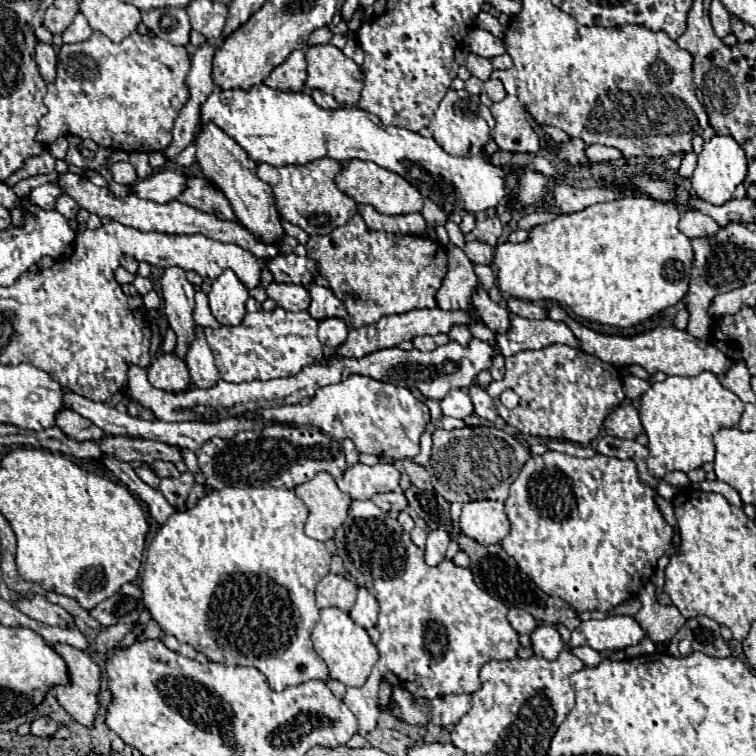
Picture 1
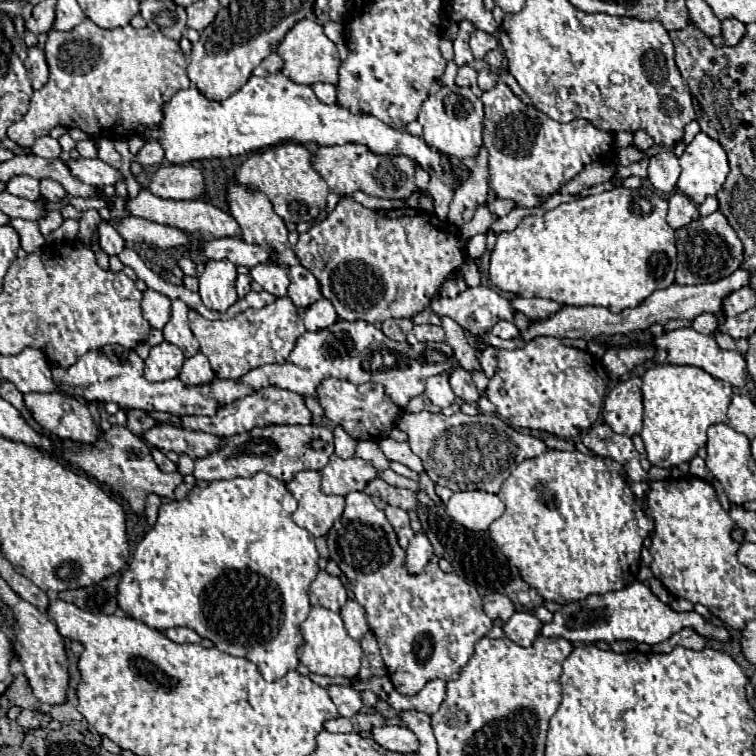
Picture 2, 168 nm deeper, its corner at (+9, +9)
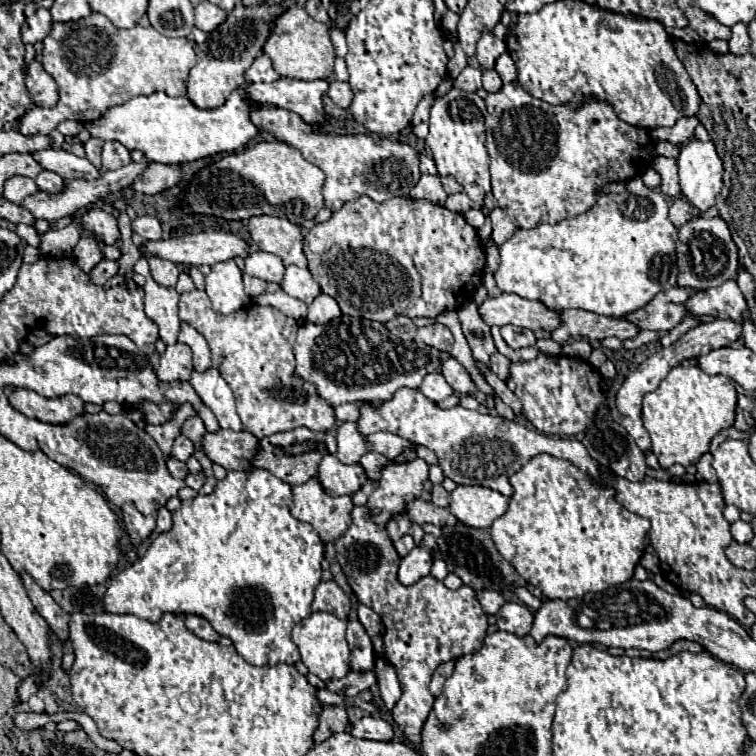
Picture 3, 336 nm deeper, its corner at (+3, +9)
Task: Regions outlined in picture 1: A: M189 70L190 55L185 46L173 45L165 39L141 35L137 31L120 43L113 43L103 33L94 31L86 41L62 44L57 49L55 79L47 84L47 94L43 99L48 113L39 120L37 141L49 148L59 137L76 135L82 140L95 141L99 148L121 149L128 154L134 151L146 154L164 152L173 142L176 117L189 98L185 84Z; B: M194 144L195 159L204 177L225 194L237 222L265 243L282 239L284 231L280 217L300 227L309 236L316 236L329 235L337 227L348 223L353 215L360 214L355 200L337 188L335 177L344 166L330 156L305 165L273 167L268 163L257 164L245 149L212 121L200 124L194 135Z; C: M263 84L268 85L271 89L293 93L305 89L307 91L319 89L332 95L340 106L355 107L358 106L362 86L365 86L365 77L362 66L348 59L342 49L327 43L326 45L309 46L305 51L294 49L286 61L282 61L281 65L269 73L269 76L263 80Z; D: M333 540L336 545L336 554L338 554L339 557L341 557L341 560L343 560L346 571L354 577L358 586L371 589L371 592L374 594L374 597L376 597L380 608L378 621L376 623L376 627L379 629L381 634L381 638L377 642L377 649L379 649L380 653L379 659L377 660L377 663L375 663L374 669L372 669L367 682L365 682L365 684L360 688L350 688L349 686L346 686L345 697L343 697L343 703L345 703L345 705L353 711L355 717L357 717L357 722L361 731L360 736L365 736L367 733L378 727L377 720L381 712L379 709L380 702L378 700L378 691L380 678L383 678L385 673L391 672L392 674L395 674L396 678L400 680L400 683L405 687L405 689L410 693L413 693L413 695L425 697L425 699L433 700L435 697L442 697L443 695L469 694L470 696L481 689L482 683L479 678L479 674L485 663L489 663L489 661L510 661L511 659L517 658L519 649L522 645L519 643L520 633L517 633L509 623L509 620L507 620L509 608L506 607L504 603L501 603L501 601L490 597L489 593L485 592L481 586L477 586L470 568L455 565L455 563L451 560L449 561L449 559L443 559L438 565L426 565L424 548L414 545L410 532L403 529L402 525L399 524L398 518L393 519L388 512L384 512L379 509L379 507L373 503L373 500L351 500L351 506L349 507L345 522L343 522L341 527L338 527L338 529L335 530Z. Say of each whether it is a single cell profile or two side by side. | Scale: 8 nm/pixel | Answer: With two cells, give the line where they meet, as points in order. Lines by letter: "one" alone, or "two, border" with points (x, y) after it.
A: one
B: two, border (258, 164), (256, 174), (270, 186), (275, 208), (280, 216)
C: two, border (305, 51), (306, 79), (304, 85), (306, 88)
D: one

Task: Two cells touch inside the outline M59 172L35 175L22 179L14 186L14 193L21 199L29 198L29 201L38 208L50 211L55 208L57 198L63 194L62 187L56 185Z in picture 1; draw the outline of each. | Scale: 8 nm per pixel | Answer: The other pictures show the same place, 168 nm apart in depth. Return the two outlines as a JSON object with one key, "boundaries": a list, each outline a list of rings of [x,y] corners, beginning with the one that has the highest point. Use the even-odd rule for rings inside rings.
{"boundaries":[[[[54,170],[51,173],[35,175],[22,179],[14,186],[14,193],[16,193],[21,199],[28,198],[29,193],[38,187],[38,185],[44,185],[45,183],[56,183],[59,178],[59,172]]],[[[45,183],[35,187],[29,193],[28,198],[38,208],[50,211],[55,208],[57,198],[63,194],[65,194],[65,191],[63,191],[62,187],[56,185],[56,183]]]]}

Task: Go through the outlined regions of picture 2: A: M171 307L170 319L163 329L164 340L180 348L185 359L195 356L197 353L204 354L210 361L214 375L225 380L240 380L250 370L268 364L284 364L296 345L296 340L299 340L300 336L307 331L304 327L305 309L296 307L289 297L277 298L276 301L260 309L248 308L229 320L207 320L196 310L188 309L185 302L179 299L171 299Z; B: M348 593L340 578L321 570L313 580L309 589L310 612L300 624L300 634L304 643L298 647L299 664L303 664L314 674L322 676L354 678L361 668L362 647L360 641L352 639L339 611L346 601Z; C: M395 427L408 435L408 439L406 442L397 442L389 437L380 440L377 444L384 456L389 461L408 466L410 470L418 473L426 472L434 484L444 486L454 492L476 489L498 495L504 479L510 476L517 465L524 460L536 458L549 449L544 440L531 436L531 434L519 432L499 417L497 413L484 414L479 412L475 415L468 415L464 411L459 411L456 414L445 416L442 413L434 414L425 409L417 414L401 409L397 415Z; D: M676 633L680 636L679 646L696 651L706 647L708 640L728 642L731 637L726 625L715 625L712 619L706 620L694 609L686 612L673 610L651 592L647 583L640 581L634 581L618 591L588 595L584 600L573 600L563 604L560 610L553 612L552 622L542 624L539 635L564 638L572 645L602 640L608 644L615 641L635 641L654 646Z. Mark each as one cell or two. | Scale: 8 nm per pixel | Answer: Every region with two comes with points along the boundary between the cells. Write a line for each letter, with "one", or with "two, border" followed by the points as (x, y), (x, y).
A: two, border (189, 309), (187, 311), (189, 328), (199, 345), (200, 352)
B: two, border (311, 607), (313, 605), (323, 605), (338, 612)
C: two, border (407, 441), (409, 447), (420, 458), (425, 471)
D: two, border (677, 632), (683, 627), (690, 627), (707, 640)

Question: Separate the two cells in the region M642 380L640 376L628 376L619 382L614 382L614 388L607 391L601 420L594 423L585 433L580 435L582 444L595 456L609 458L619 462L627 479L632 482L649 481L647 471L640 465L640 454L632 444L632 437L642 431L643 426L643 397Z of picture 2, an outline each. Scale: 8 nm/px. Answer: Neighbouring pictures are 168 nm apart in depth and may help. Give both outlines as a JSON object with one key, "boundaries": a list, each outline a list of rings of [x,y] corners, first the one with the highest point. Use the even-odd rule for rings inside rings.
{"boundaries":[[[[628,376],[614,382],[614,388],[607,391],[601,420],[616,434],[630,439],[642,431],[643,397],[640,376]]],[[[600,420],[580,435],[582,444],[595,456],[619,462],[627,479],[632,482],[649,481],[647,471],[640,465],[640,454],[629,436],[616,434],[612,428]]]]}

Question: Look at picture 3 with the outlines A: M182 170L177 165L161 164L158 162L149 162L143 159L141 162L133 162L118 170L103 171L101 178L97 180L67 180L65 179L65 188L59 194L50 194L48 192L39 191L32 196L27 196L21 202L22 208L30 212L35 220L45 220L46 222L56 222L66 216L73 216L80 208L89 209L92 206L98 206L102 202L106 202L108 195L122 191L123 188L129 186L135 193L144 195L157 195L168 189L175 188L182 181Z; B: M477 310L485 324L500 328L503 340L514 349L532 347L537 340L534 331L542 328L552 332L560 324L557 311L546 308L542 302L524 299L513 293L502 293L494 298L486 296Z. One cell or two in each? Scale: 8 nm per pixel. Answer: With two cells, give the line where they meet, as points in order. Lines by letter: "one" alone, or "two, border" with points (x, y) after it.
A: two, border (150, 162), (140, 174), (131, 185)
B: two, border (499, 327), (512, 323), (533, 331)

